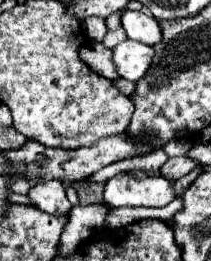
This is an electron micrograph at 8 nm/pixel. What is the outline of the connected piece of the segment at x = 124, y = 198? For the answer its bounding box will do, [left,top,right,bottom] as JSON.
[104,174,178,208]

